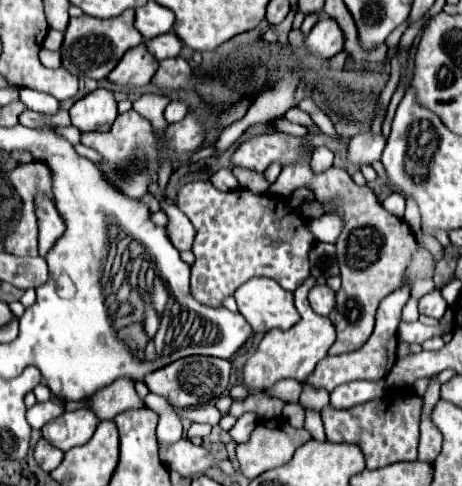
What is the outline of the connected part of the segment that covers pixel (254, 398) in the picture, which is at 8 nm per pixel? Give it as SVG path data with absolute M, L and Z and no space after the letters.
M250 393L244 401L234 401L230 407L230 415L240 417L246 411L254 411L260 419L276 419L282 415L282 407L286 403L276 397L266 397L262 393Z

